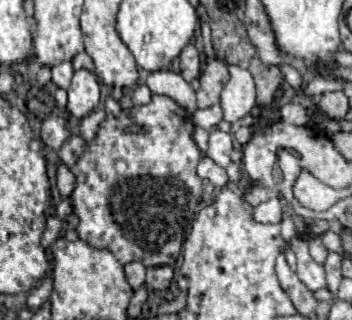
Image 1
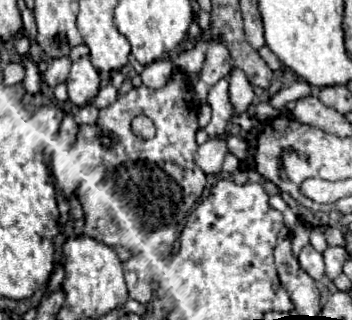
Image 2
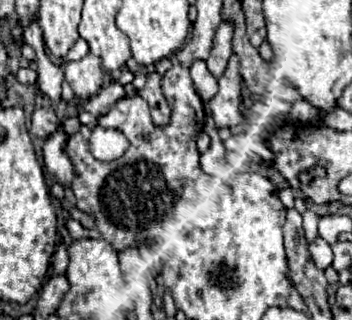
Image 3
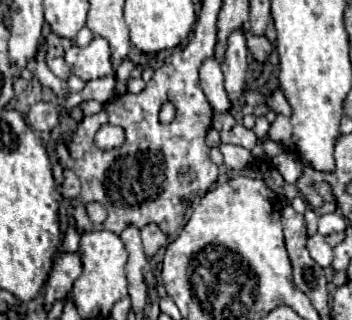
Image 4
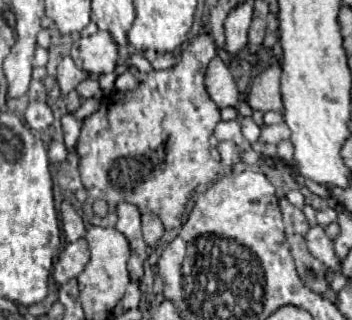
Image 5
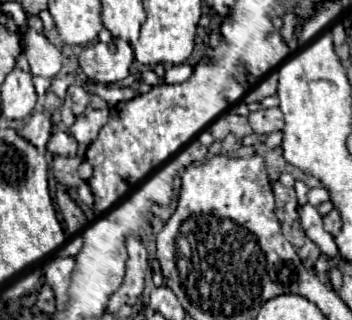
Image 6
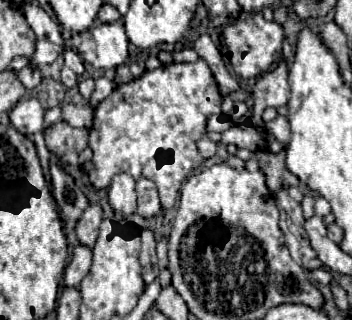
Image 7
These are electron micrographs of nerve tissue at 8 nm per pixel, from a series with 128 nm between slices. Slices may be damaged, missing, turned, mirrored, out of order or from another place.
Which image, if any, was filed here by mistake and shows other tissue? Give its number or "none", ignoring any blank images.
none

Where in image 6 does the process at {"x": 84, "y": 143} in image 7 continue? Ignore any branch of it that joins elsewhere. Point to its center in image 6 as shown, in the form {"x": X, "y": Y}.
{"x": 65, "y": 170}

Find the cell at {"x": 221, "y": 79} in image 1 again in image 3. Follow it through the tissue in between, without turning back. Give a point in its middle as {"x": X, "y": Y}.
{"x": 221, "y": 51}

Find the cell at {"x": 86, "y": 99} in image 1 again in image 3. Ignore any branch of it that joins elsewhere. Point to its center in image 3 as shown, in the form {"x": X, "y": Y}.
{"x": 85, "y": 77}

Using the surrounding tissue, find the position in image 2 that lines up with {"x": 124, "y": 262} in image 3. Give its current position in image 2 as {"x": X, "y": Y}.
{"x": 129, "y": 259}

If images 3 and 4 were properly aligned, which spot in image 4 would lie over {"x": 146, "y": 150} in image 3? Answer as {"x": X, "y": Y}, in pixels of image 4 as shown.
{"x": 149, "y": 145}

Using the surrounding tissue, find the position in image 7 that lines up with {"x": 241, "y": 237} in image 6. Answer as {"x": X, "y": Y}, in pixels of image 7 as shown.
{"x": 245, "y": 249}

